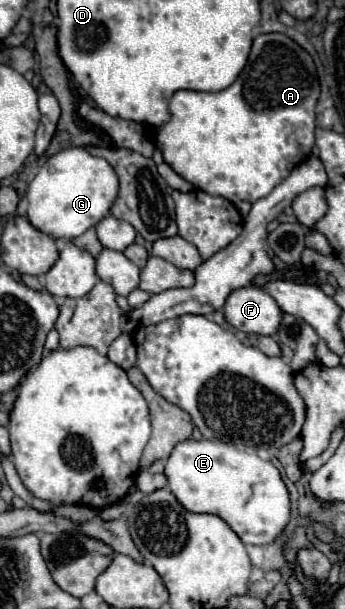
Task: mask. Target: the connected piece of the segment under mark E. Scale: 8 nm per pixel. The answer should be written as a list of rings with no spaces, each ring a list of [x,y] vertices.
[[[183,441],[175,447],[171,457],[165,463],[165,475],[169,479],[169,487],[179,499],[179,503],[191,511],[191,513],[213,513],[221,517],[245,545],[267,545],[273,543],[283,529],[289,523],[291,517],[291,501],[289,501],[289,491],[281,479],[279,469],[271,461],[263,461],[257,455],[239,451],[227,443],[219,441]]]

